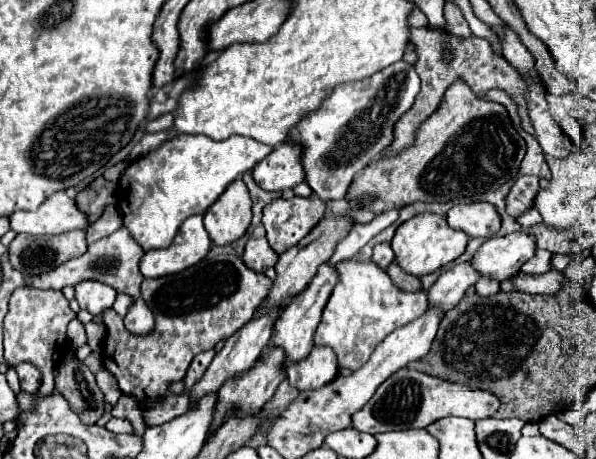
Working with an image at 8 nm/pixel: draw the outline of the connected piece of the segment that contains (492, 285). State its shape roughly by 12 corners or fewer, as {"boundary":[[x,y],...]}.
{"boundary":[[479,278],[475,290],[479,296],[491,296],[499,290],[495,280]]}

